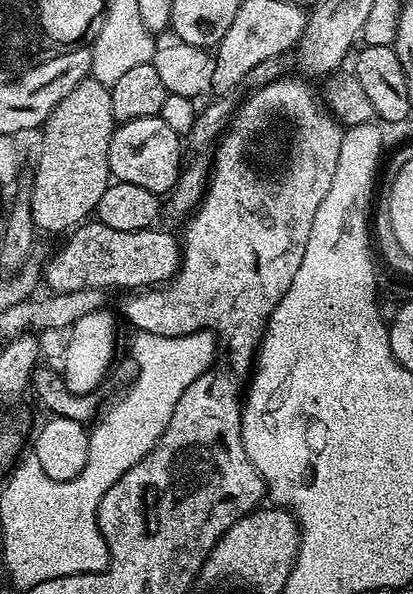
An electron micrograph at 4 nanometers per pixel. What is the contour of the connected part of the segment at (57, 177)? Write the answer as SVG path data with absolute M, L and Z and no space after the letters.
M86 77L45 120L39 135L40 163L30 193L37 231L63 235L81 225L95 211L98 200L102 200L102 192L110 185L108 153L112 132L118 125L110 108L111 95L109 87L94 77Z

